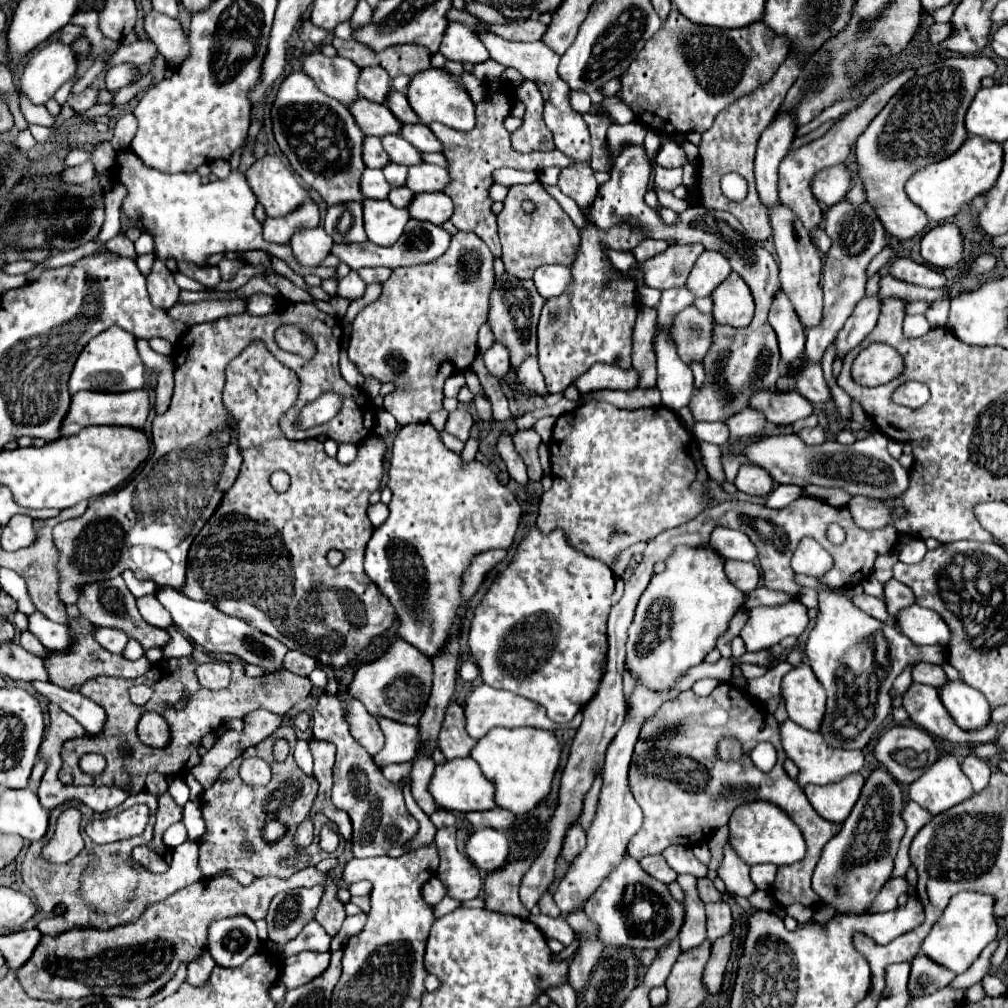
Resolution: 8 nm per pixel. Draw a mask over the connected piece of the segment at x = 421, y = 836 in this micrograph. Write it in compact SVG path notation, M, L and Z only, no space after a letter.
M404 777L402 781L400 781L400 785L402 785L402 793L404 793L404 799L406 799L406 807L408 807L408 811L418 819L418 823L420 823L420 831L418 831L418 835L412 839L412 841L408 841L407 845L409 845L410 850L416 850L416 847L422 847L422 845L430 845L432 843L432 839L434 839L434 835L436 835L436 827L432 825L432 821L426 817L426 813L416 805L416 801L412 799L412 793L410 793L410 777Z

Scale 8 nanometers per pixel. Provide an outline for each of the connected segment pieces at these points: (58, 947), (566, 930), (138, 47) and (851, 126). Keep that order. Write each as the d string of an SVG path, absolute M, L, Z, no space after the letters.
M306 867L288 879L254 879L248 887L242 887L236 879L228 875L220 875L202 879L200 883L172 893L160 903L148 905L144 913L132 923L116 925L106 931L74 927L56 937L42 935L32 957L16 971L16 977L22 989L36 999L58 1001L80 999L86 995L120 995L144 999L162 989L174 977L182 961L192 961L194 957L198 957L200 949L206 945L208 923L236 913L244 913L254 921L264 919L268 905L276 893L288 891L292 887L312 885L324 885L326 889L314 919L322 923L330 937L334 937L340 931L346 913L344 905L336 899L336 885L328 879L328 873Z
M532 915L532 919L530 919L534 925L538 925L540 929L544 929L544 935L548 937L548 939L558 939L564 947L568 947L570 943L572 943L572 929L564 923L564 915L560 915L560 917L556 917L556 919L550 919L550 917L546 917L546 915Z
M136 41L132 45L120 45L116 53L112 53L112 57L106 59L104 69L110 69L114 65L122 65L122 63L130 63L136 67L142 67L146 63L150 63L150 59L156 55L156 45L152 41Z
M902 69L898 73L894 73L886 83L882 83L880 87L876 87L864 101L858 109L842 115L840 121L836 121L830 131L826 135L822 135L820 139L796 149L796 151L790 151L782 163L780 163L780 181L778 181L778 193L780 193L780 201L782 205L786 205L800 221L802 225L806 227L806 231L812 231L812 229L818 229L824 221L824 211L822 207L818 205L816 197L812 195L812 179L816 177L818 171L822 169L828 169L832 165L838 165L838 163L844 163L850 149L854 147L856 143L856 137L868 127L868 123L884 109L884 105L890 101L890 97L908 81L916 75L916 69Z

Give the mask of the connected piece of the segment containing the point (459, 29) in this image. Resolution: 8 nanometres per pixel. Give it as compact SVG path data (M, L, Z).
M452 21L448 25L448 31L444 33L440 53L446 59L456 61L460 65L464 65L464 63L476 65L476 63L484 63L484 61L490 59L488 49L478 39L478 35L472 29L468 29L466 25L456 23L456 21Z

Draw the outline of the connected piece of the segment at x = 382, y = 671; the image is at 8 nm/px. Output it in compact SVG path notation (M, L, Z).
M394 639L378 659L362 663L356 669L348 693L362 701L368 713L374 717L386 717L396 723L416 725L416 719L420 719L420 711L424 711L424 703L428 701L430 687L432 661L426 659L426 655L420 655L420 651L412 649L410 643Z

